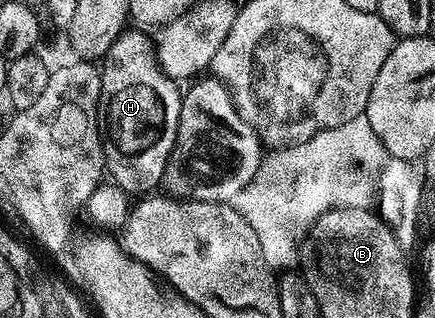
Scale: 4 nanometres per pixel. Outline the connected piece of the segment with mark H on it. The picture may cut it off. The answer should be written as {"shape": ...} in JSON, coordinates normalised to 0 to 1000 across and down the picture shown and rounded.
{"shape":[[[317,88],[292,91],[267,123],[244,179],[230,195],[234,261],[225,305],[225,415],[234,425],[241,544],[251,569],[301,616],[336,616],[370,588],[372,557],[405,440],[421,302],[411,261],[372,223],[356,135],[347,110],[343,119],[336,107],[343,104]]]}

